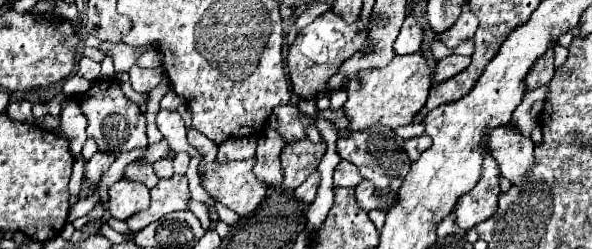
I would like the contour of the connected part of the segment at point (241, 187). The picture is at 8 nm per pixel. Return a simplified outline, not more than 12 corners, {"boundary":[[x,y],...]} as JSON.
{"boundary":[[254,159],[208,163],[202,185],[246,217],[266,195]]}

